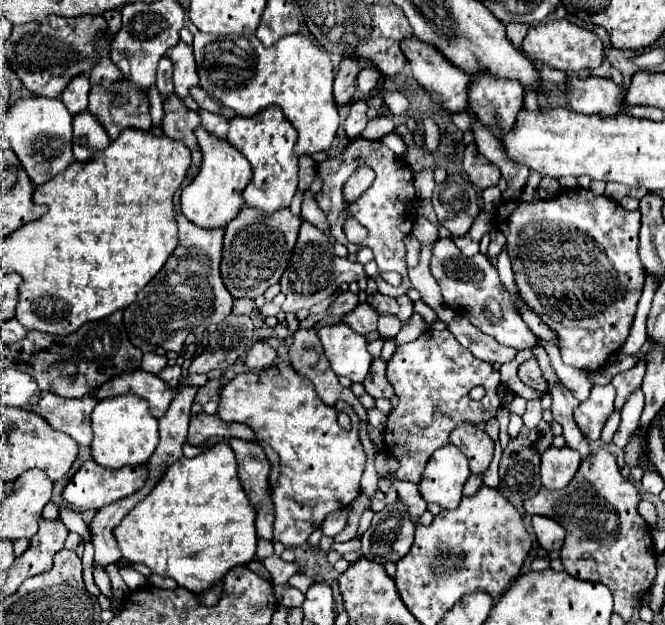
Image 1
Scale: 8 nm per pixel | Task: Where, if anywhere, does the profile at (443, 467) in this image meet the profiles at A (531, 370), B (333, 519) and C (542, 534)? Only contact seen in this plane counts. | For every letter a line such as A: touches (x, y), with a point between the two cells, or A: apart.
A: apart
B: apart
C: apart

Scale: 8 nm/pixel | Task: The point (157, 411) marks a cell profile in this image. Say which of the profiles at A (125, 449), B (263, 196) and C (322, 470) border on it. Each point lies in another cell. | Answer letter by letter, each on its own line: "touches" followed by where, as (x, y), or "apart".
A: touches (133, 395)
B: apart
C: apart

